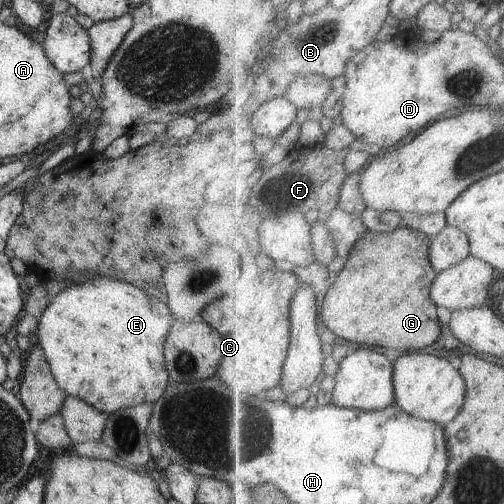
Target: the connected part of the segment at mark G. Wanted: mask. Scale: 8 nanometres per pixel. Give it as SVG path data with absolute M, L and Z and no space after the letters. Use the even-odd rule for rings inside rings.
M403 225L394 232L369 231L358 240L322 306L321 316L340 337L350 342L419 352L443 334L433 287L439 269L431 259L432 238Z

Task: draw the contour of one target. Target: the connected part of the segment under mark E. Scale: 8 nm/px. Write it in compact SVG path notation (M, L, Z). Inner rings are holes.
M97 276L65 285L62 292L53 295L50 306L39 316L34 334L52 376L65 394L80 398L96 410L109 415L141 404L154 404L162 398L171 382L165 367L164 345L174 321L168 304L160 302L157 297L127 281Z

